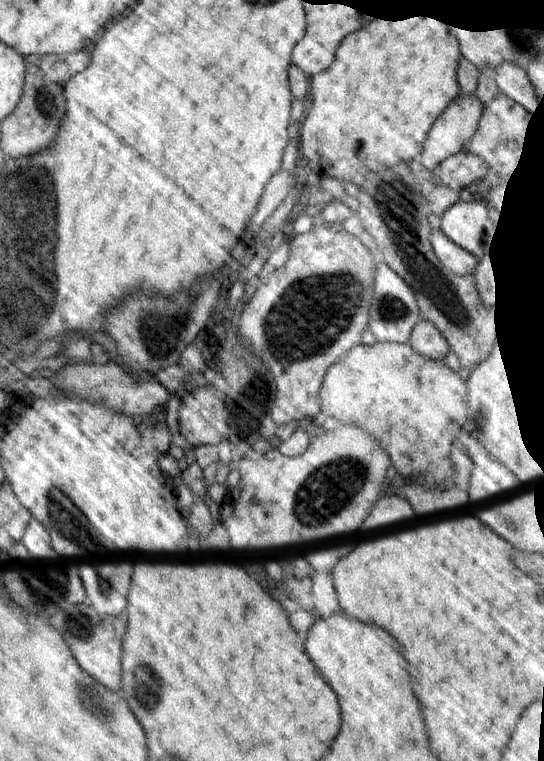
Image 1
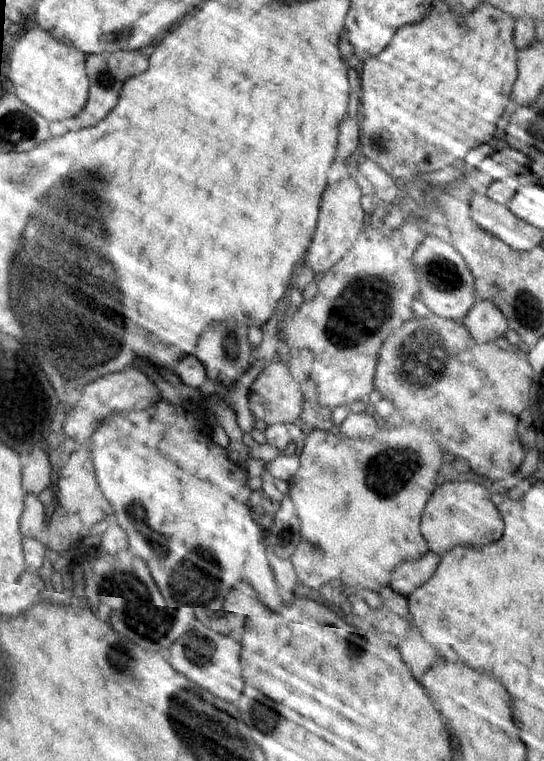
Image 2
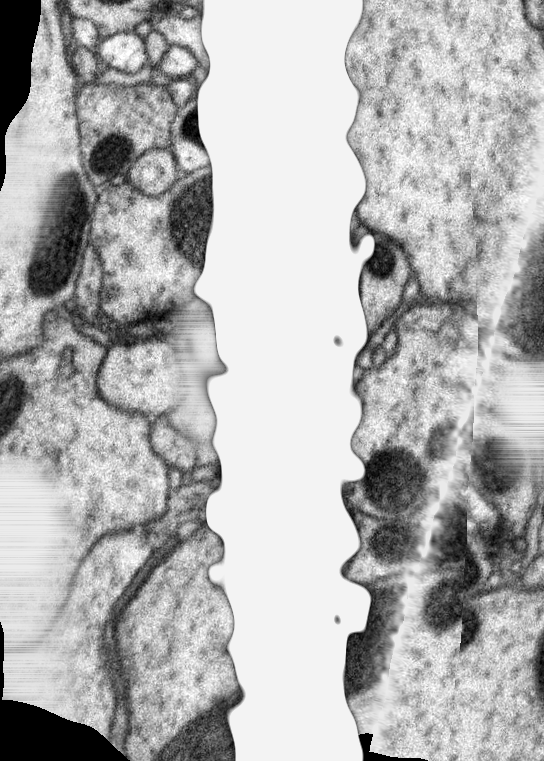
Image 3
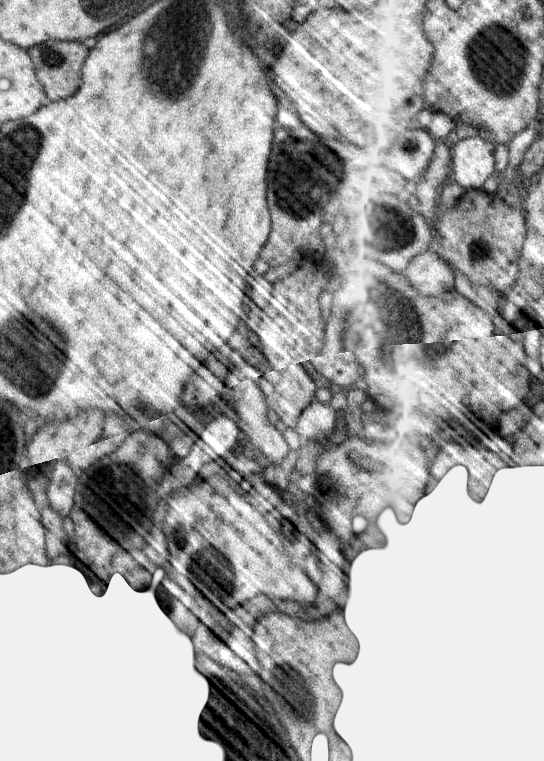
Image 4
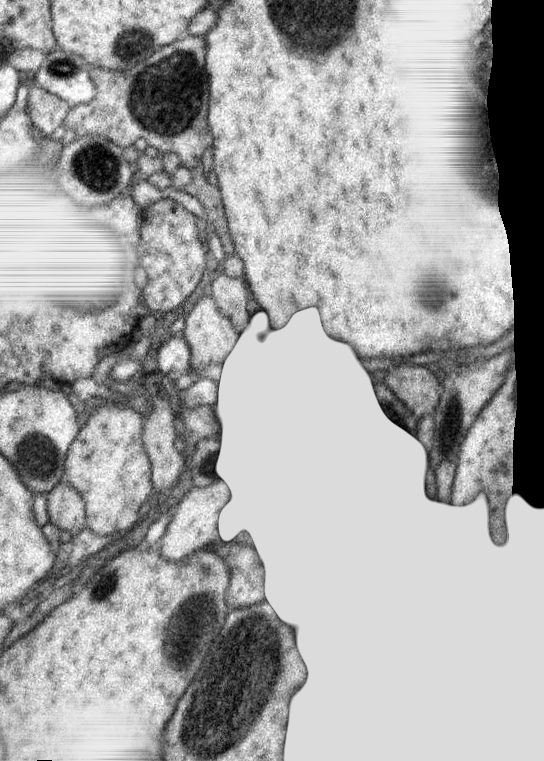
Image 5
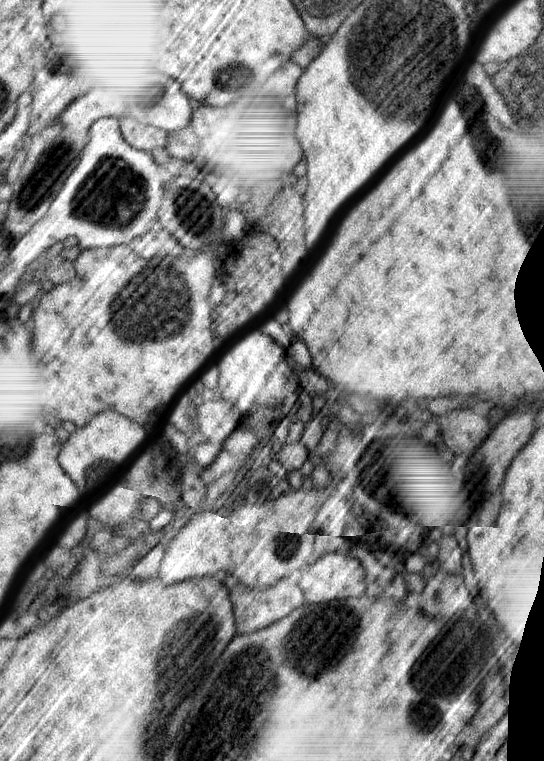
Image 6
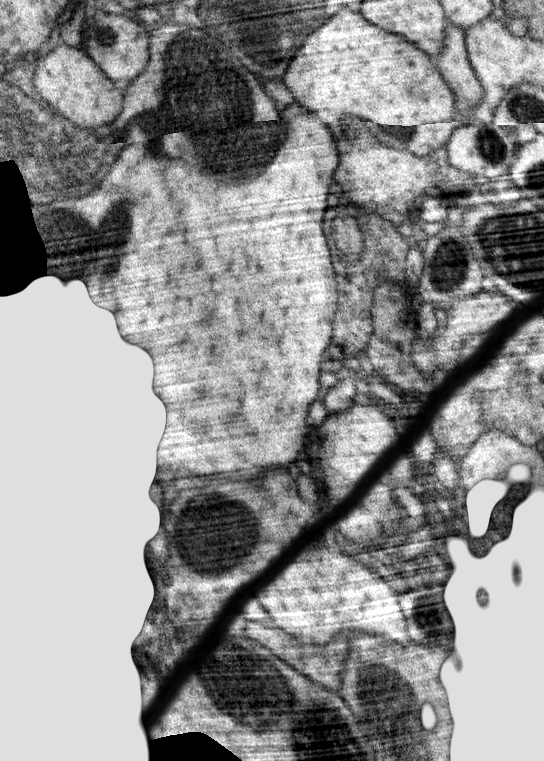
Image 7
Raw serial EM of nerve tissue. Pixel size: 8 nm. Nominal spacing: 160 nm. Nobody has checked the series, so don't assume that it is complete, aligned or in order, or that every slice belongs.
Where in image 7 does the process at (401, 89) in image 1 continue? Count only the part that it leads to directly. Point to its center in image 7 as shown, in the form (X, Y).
(370, 87)

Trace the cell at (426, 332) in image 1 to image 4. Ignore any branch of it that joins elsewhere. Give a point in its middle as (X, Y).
(429, 274)

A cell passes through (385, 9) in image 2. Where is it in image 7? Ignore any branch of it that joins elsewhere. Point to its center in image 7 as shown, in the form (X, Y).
(406, 4)

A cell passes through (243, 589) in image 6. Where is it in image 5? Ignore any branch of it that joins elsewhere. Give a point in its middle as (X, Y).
(255, 576)

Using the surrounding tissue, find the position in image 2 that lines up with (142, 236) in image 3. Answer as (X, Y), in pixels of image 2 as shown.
(482, 391)

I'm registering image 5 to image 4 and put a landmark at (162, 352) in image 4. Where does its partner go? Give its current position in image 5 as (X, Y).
(305, 267)

